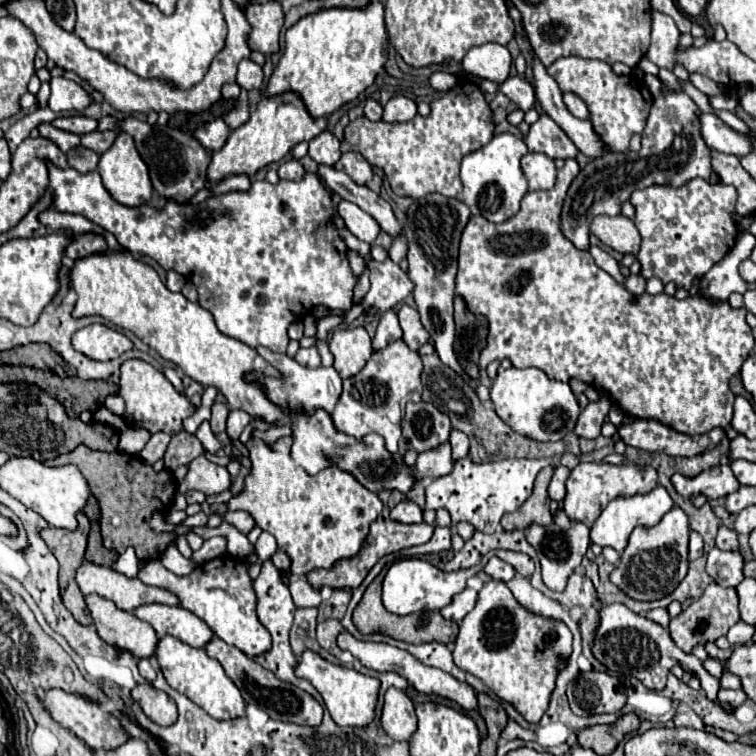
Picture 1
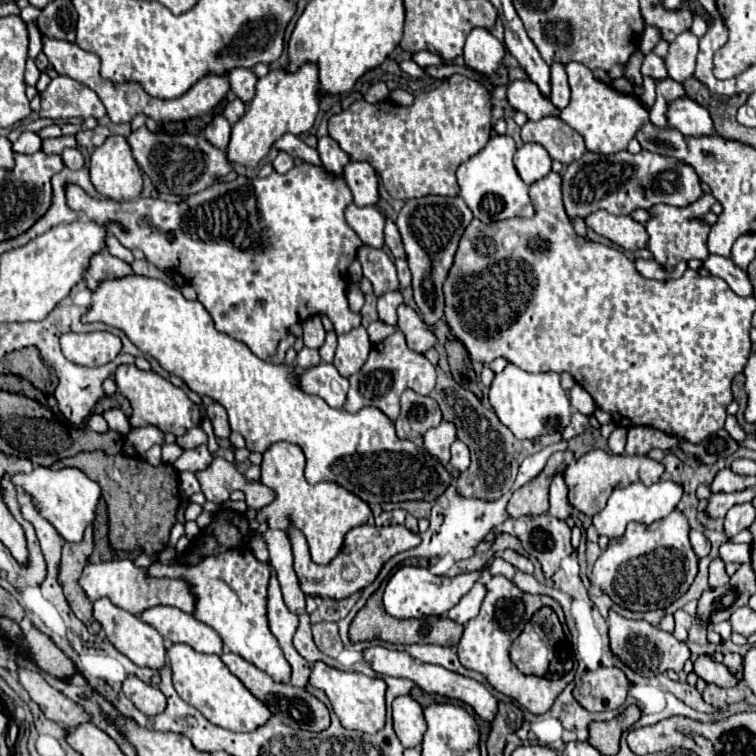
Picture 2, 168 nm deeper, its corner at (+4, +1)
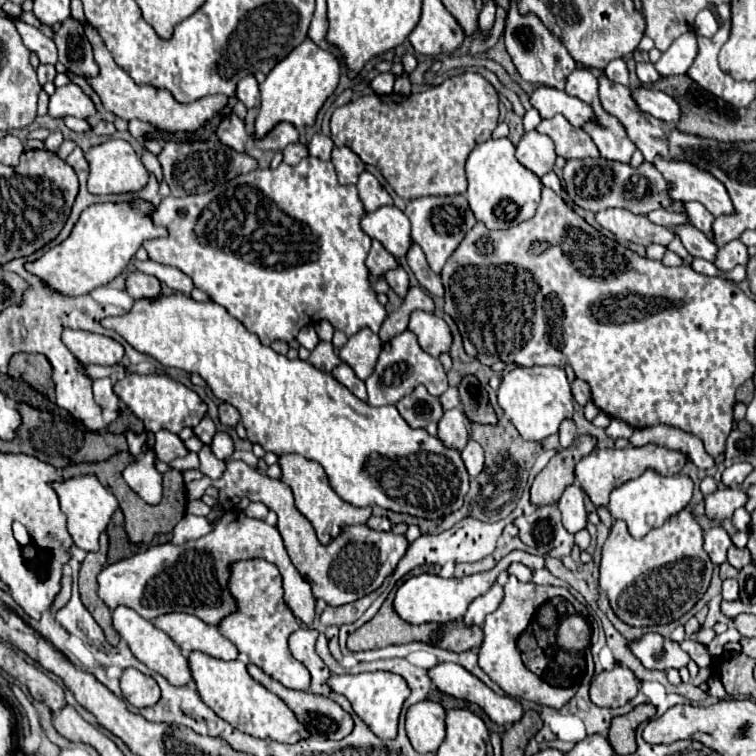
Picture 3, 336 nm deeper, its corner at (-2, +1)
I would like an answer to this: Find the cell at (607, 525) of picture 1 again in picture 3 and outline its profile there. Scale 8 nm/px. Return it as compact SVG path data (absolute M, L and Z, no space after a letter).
M645 471L641 477L627 481L619 489L611 493L611 501L607 505L611 517L617 521L625 521L629 533L639 539L647 535L653 527L663 525L671 515L677 515L681 509L687 507L693 495L693 481L687 475L673 475L673 477L663 477L657 475L655 471Z

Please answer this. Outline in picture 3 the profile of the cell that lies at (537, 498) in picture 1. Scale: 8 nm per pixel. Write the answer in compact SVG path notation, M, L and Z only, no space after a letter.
M585 435L577 437L571 447L559 449L557 455L547 463L547 467L535 477L531 485L531 503L535 507L545 507L557 503L563 489L575 481L575 463L585 457L595 447L595 439Z

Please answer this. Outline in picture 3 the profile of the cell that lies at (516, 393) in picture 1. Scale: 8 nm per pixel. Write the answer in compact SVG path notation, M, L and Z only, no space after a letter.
M515 367L501 377L499 405L523 439L543 441L559 431L563 419L573 417L573 395L565 371L559 367Z

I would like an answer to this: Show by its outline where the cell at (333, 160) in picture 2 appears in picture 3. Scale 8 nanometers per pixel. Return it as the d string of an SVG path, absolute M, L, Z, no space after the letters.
M333 147L331 161L333 161L335 169L337 169L337 175L339 175L339 183L341 185L355 183L357 181L357 175L365 169L363 161L349 147Z

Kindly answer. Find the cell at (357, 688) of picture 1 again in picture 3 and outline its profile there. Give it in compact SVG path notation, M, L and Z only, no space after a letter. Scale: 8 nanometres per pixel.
M385 671L375 673L359 673L359 675L331 675L327 679L327 685L349 699L353 711L363 719L363 723L381 739L393 739L397 735L397 721L401 713L403 701L409 697L407 683L395 675Z

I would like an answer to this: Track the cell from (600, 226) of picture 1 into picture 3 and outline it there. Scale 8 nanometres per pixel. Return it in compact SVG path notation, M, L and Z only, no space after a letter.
M605 209L595 213L595 219L603 229L609 229L617 239L625 239L643 247L651 243L667 247L675 235L667 227L651 223L645 215L635 215L629 213L627 209Z

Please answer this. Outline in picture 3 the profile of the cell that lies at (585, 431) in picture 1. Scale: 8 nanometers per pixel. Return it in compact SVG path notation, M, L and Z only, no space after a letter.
M565 419L561 423L559 437L561 437L561 447L569 447L573 443L573 439L575 439L575 423L571 419Z

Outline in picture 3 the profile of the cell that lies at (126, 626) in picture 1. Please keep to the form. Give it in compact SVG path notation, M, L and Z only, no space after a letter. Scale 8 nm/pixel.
M119 605L111 613L113 613L113 627L115 627L115 631L121 635L123 641L127 641L131 653L141 663L145 663L151 671L163 675L171 685L185 685L191 679L191 671L189 671L189 665L187 665L187 659L181 655L179 647L171 641L171 637L167 633L157 629L151 621L143 619L139 613L135 613L129 607Z

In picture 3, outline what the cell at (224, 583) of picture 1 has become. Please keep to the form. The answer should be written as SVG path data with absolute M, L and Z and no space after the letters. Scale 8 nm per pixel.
M265 559L235 561L233 565L229 565L227 587L237 601L237 609L219 623L221 635L225 635L239 649L239 653L245 653L251 663L261 667L267 675L271 675L285 687L307 691L311 675L307 673L303 663L291 657L291 651L287 647L289 635L299 625L295 623L295 615L283 601L283 581L279 569Z

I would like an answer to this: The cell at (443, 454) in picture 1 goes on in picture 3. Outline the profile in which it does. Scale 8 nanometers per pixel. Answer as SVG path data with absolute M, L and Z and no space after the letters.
M449 409L439 421L439 433L437 437L443 441L445 447L461 451L469 441L467 431L467 417L461 409Z

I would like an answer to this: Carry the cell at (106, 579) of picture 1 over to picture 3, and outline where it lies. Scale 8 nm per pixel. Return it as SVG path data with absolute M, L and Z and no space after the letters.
M225 511L213 525L213 531L183 545L157 545L131 559L107 565L99 577L99 597L111 609L119 605L135 609L145 619L155 619L163 613L183 611L199 617L209 625L219 625L227 613L235 611L235 599L227 599L227 567L239 559L261 557L279 567L285 589L285 603L293 615L305 625L313 623L315 597L309 581L291 563L279 531L265 521L249 519L243 511Z

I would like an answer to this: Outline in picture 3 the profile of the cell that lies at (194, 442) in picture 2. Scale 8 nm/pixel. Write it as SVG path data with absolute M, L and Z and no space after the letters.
M203 417L203 421L201 421L197 427L193 427L193 433L195 433L205 445L209 445L211 439L213 439L213 435L215 435L215 425L213 425L213 421L211 421L209 417Z

